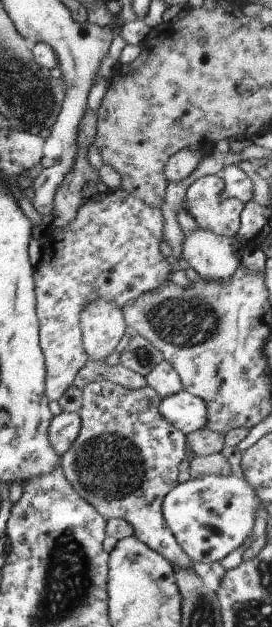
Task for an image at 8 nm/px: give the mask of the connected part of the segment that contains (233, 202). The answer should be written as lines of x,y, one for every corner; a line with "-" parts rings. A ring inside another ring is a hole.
219,174
194,181
185,191
185,208
197,226
214,234
235,237
244,208
238,199
224,194
224,181

